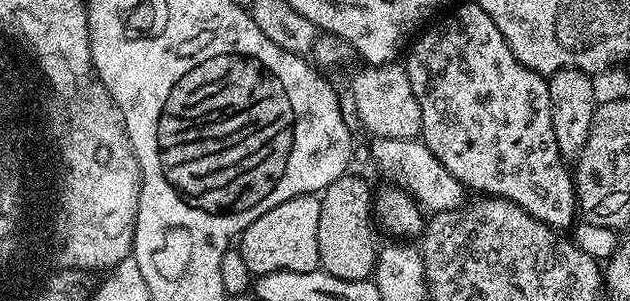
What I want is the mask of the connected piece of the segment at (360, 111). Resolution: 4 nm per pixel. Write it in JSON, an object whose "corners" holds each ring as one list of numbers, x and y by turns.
{"corners":[[399,64,386,66,362,67,363,71,355,78,351,86,351,98,355,101,355,114,359,122,374,137,392,138,393,140,418,139,423,133,421,128,421,104,417,104,417,96,413,96,413,84,409,84,406,69]]}

